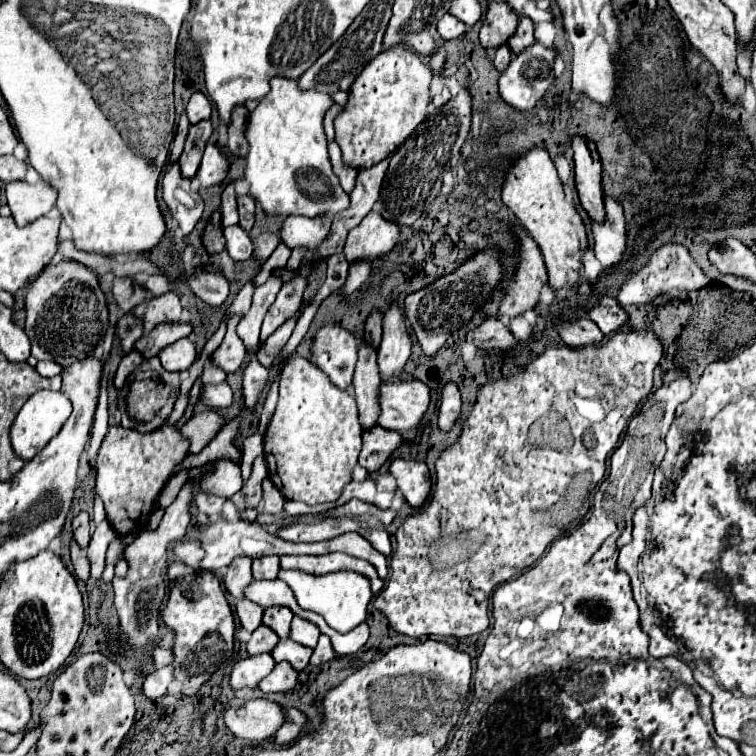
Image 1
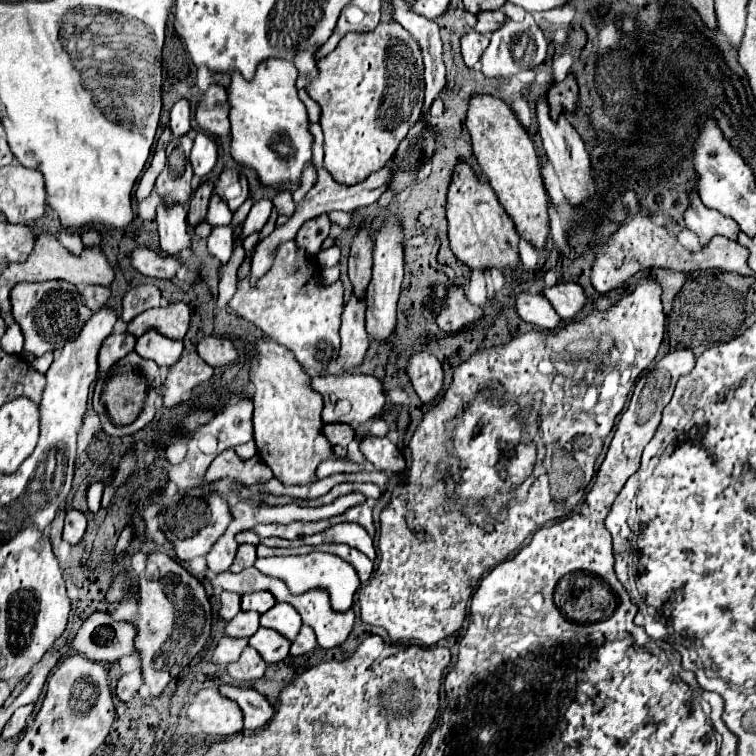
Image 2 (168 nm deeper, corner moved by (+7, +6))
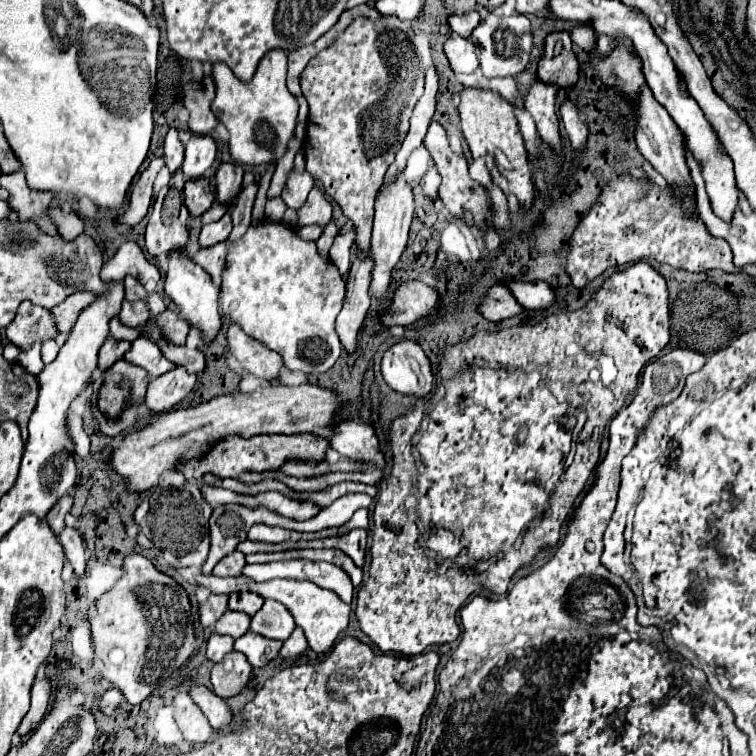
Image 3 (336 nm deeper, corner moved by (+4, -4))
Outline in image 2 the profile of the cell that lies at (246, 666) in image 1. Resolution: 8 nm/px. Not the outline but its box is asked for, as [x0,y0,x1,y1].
[213,637,247,667]

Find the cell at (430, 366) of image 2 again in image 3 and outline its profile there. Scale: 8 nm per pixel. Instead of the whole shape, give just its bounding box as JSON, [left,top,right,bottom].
[382,341,434,397]

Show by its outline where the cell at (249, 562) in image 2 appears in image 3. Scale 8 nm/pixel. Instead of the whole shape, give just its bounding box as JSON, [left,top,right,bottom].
[212,551,246,577]

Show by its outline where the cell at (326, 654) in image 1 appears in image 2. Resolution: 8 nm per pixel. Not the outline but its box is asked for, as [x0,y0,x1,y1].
[291,625,317,655]

